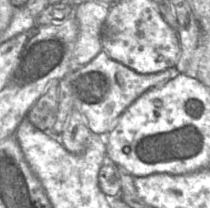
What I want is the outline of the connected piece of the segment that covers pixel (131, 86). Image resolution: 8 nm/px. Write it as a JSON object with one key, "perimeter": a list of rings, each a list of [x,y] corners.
{"perimeter":[[[101,51],[87,64],[70,72],[74,109],[78,110],[92,134],[106,136],[120,115],[140,95],[178,75],[175,66],[155,73],[138,73]]]}

